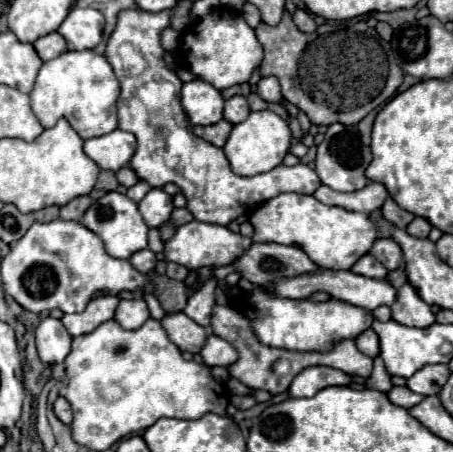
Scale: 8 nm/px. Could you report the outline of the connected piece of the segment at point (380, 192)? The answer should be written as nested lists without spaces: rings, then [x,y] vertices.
[[[369,183],[365,189],[353,191],[353,193],[339,193],[329,189],[327,185],[319,185],[319,189],[313,193],[313,197],[325,205],[335,205],[335,207],[341,207],[347,211],[359,211],[359,213],[371,213],[379,209],[385,203],[387,195],[389,193],[381,183]]]

